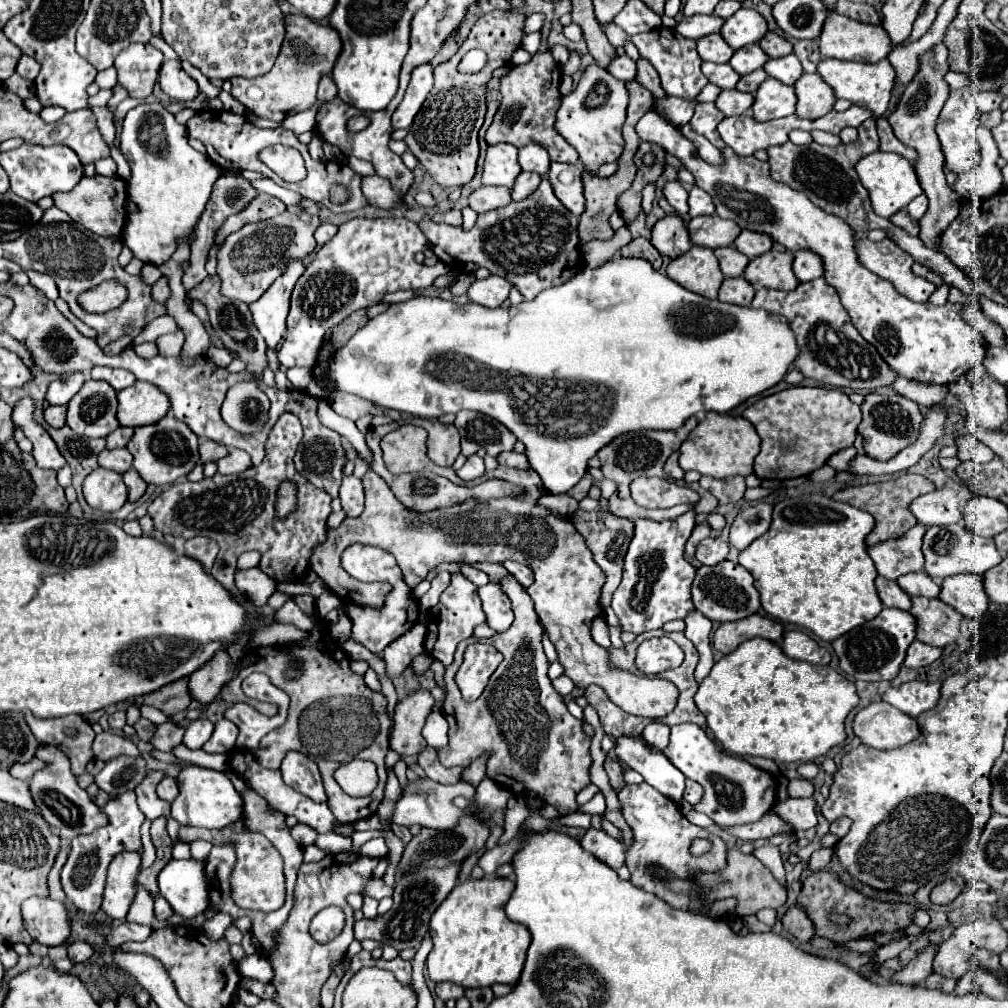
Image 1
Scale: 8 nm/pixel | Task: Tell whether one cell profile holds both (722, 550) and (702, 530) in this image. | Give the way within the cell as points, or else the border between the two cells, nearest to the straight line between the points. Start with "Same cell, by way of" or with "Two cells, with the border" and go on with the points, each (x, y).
Two cells, with the border (700, 565), (699, 560), (695, 557), (698, 544), (700, 544), (700, 542), (704, 540), (704, 538), (709, 538), (713, 535)

